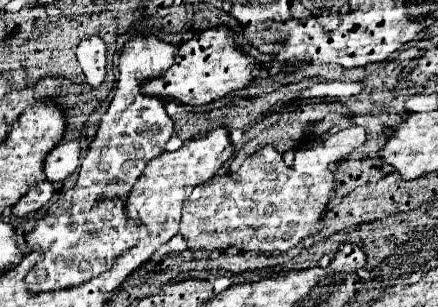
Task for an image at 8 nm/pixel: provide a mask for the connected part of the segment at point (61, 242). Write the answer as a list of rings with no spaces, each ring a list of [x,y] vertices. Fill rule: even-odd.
[[[141,33],[125,43],[117,65],[119,79],[115,83],[113,101],[101,119],[79,173],[79,181],[91,181],[97,185],[77,185],[69,189],[65,193],[65,201],[57,201],[47,211],[57,215],[45,215],[39,219],[37,227],[25,235],[31,249],[45,253],[45,259],[27,275],[27,283],[33,291],[59,291],[81,285],[107,271],[117,255],[137,243],[137,225],[125,215],[123,203],[131,181],[141,177],[145,165],[163,153],[165,143],[173,135],[173,121],[165,113],[161,99],[143,95],[141,83],[167,71],[173,57],[175,47],[159,41],[155,35]],[[129,173],[133,179],[129,179]]]

